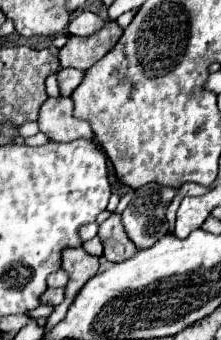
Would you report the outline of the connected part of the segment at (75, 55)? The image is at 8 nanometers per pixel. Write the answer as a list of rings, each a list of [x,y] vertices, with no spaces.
[[[106,22],[96,34],[92,36],[72,36],[68,34],[66,46],[60,50],[60,64],[88,70],[94,66],[106,52],[114,48],[118,38],[122,36],[122,30],[116,22]]]

